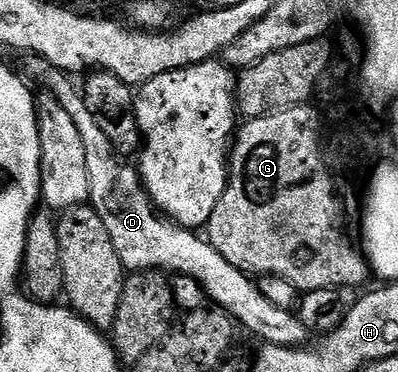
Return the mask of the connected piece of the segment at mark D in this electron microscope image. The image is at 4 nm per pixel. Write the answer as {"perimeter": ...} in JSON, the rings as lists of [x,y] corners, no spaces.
{"perimeter":[[[38,54],[25,55],[27,79],[35,78],[72,116],[76,129],[80,131],[80,140],[84,140],[84,160],[88,164],[88,184],[90,185],[89,205],[104,220],[104,228],[108,228],[108,236],[112,236],[112,244],[116,247],[116,256],[120,256],[123,267],[127,271],[161,270],[171,275],[183,274],[192,276],[204,288],[207,299],[217,309],[225,310],[234,317],[235,323],[246,330],[251,330],[263,343],[271,346],[304,346],[311,341],[312,331],[300,324],[297,313],[276,308],[268,296],[256,285],[251,275],[240,268],[228,264],[216,248],[208,240],[203,240],[195,231],[171,222],[163,216],[150,198],[146,187],[142,185],[142,175],[137,169],[129,166],[112,148],[112,142],[104,131],[96,124],[92,112],[88,112],[88,104],[84,104],[79,83],[71,75],[60,68],[48,64]]]}

